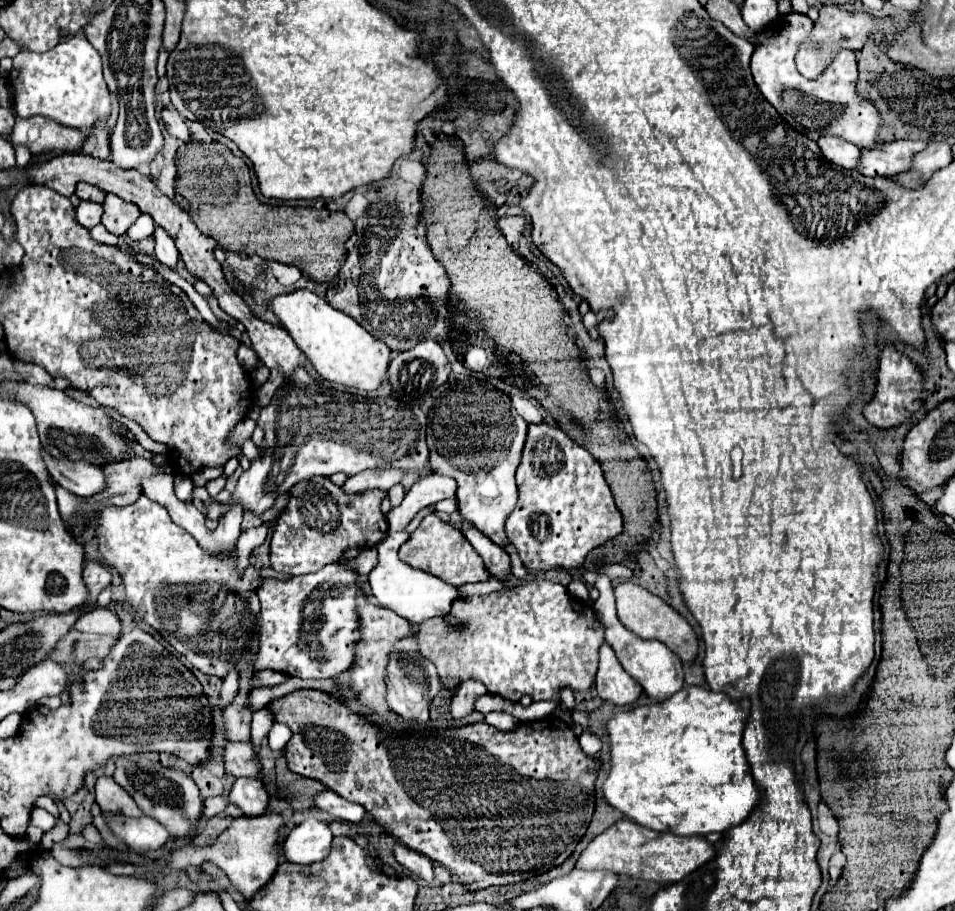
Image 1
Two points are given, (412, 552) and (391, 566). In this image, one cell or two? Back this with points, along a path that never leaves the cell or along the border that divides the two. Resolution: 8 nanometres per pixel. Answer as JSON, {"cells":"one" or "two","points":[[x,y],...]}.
{"cells":"two","points":[[411,534],[410,540],[398,550],[398,558],[403,563],[408,564],[408,566],[423,570],[456,587]]}

